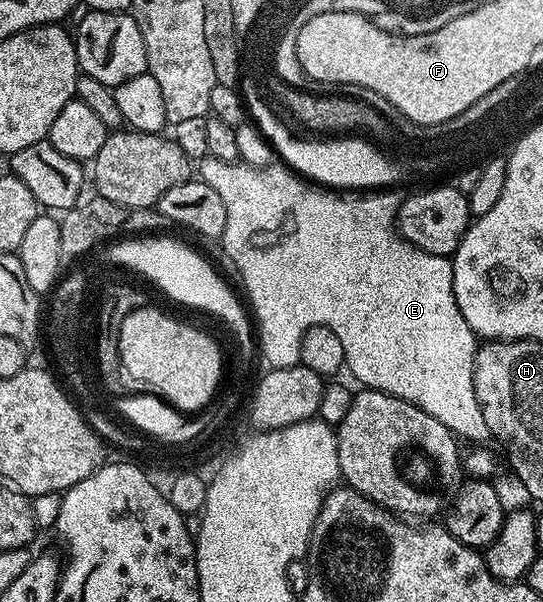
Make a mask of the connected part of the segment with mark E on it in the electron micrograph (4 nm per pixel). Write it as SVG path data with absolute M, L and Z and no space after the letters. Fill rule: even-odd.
M208 155L199 161L201 173L200 180L205 181L208 187L213 187L223 199L227 209L226 229L219 238L219 245L225 249L227 255L237 268L245 289L249 292L248 304L251 306L252 316L255 318L255 329L259 334L259 349L265 356L266 366L282 369L298 364L301 360L301 344L305 338L305 332L311 327L322 325L331 327L335 335L339 335L339 343L343 343L343 355L345 356L345 369L353 372L353 377L358 386L366 389L378 389L384 393L395 395L412 405L418 405L427 415L439 419L443 427L447 427L458 438L466 437L471 443L485 443L490 440L487 423L483 423L483 411L479 411L479 403L475 399L475 379L473 368L475 367L475 355L479 348L479 338L471 331L467 319L459 311L453 294L453 263L449 257L431 255L419 247L415 247L406 241L397 232L398 198L393 198L389 191L369 191L364 195L342 195L337 191L330 191L303 176L298 175L292 169L281 163L272 163L265 168L242 163L240 160L224 161Z

